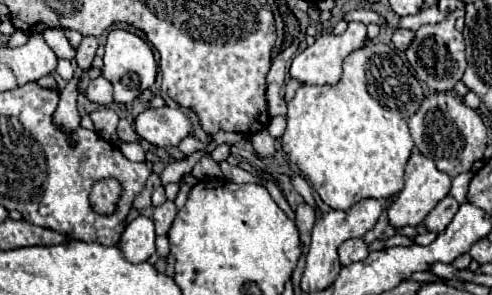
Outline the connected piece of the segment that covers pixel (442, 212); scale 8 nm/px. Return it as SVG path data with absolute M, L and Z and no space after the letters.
M445 196L445 198L427 214L427 218L425 218L427 230L429 230L429 232L435 232L435 234L443 232L443 230L447 228L447 224L453 220L453 216L455 216L457 210L459 210L457 200L455 200L453 196Z

